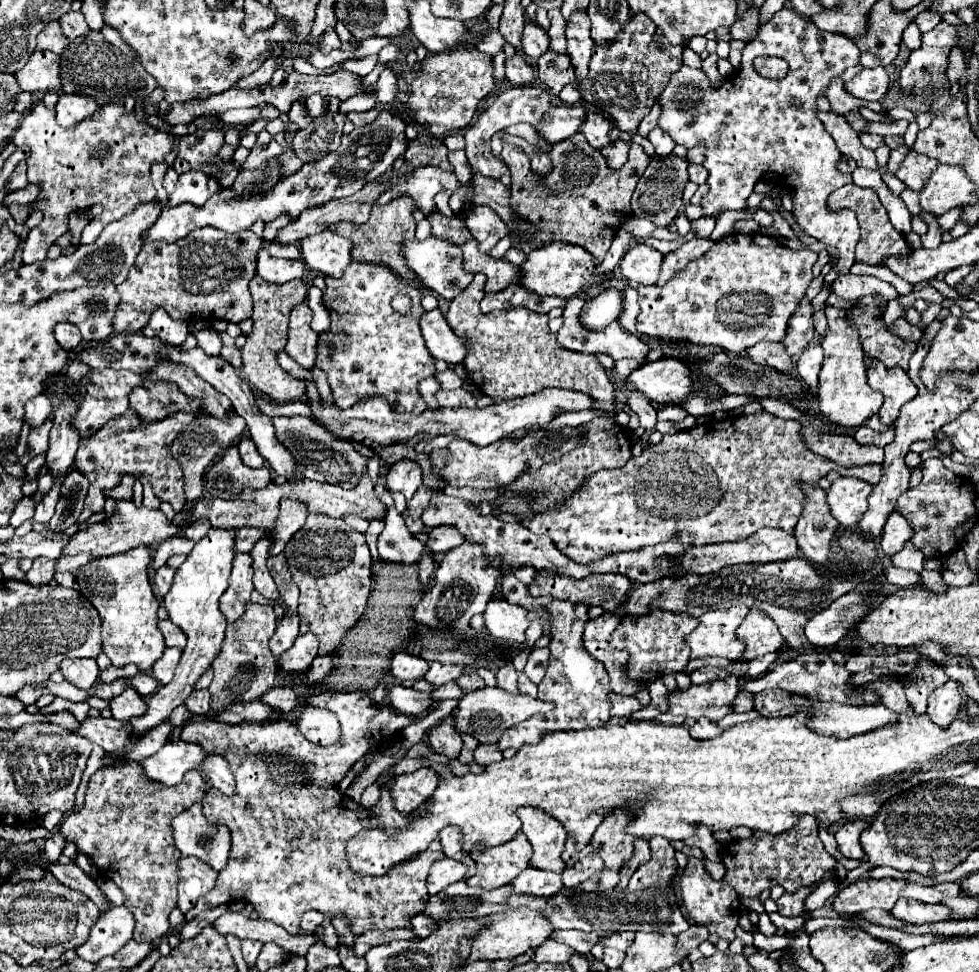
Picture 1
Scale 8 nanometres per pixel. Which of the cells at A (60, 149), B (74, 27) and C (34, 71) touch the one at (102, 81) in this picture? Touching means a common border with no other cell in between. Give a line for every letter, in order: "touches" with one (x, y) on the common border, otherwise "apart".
A: touches (111, 102)
B: touches (80, 36)
C: touches (59, 73)

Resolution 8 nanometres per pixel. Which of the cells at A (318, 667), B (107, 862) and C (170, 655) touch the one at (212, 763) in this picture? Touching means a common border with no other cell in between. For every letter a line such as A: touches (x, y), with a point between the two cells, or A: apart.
A: apart
B: touches (203, 775)
C: apart

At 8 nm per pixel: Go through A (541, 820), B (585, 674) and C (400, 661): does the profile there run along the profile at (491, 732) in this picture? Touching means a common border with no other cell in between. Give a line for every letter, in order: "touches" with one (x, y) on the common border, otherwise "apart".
A: apart
B: touches (529, 716)
C: apart

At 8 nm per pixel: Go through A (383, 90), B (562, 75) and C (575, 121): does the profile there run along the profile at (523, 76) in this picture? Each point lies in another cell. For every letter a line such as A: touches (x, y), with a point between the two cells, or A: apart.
A: apart
B: touches (536, 68)
C: apart

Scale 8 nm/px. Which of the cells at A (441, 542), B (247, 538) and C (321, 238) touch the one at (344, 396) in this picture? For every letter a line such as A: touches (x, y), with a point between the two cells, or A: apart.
A: apart
B: apart
C: touches (342, 273)

